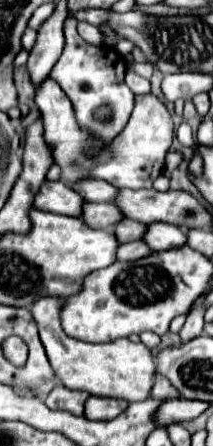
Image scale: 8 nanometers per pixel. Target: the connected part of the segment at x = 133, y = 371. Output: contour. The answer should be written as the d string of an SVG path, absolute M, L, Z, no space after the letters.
M48 296L32 304L32 316L38 324L40 340L46 348L56 378L66 388L84 390L90 392L92 396L122 398L128 402L146 400L150 396L150 388L156 372L152 350L148 350L142 342L132 342L128 338L120 338L108 344L90 344L90 342L74 340L60 326L62 308L64 308L64 300L56 296Z

